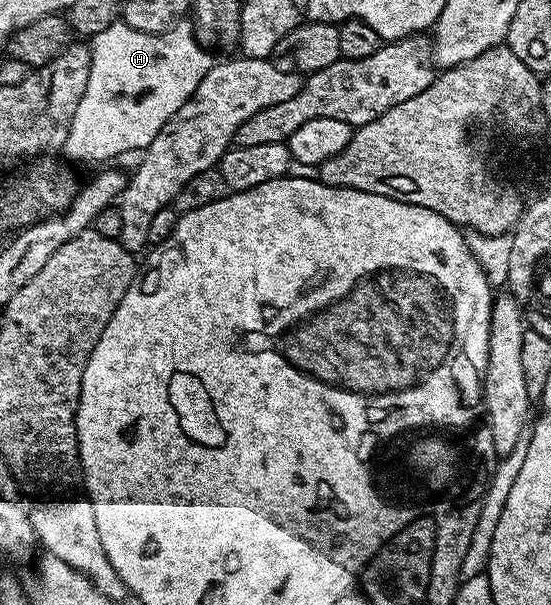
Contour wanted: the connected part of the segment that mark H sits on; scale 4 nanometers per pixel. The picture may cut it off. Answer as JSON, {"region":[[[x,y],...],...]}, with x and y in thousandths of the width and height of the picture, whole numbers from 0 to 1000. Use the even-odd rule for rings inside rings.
{"region":[[[212,33],[205,40],[198,40],[198,46],[191,46],[191,53],[176,53],[171,63],[163,64],[162,74],[165,79],[162,139],[154,139],[154,159],[147,159],[147,172],[140,172],[140,187],[132,192],[132,205],[125,212],[122,236],[113,245],[113,253],[123,255],[136,268],[187,268],[180,271],[194,271],[200,269],[194,268],[200,261],[216,261],[221,255],[234,253],[236,248],[247,248],[247,251],[265,248],[270,238],[278,238],[285,218],[292,218],[292,212],[299,212],[303,200],[332,177],[336,165],[343,165],[343,159],[350,159],[358,139],[365,139],[365,132],[381,119],[387,107],[385,91],[363,76],[361,68],[354,63],[348,38],[339,33],[323,36],[319,43],[307,46],[307,53],[292,53],[290,56],[249,53],[249,46],[234,46],[234,40]]]}

